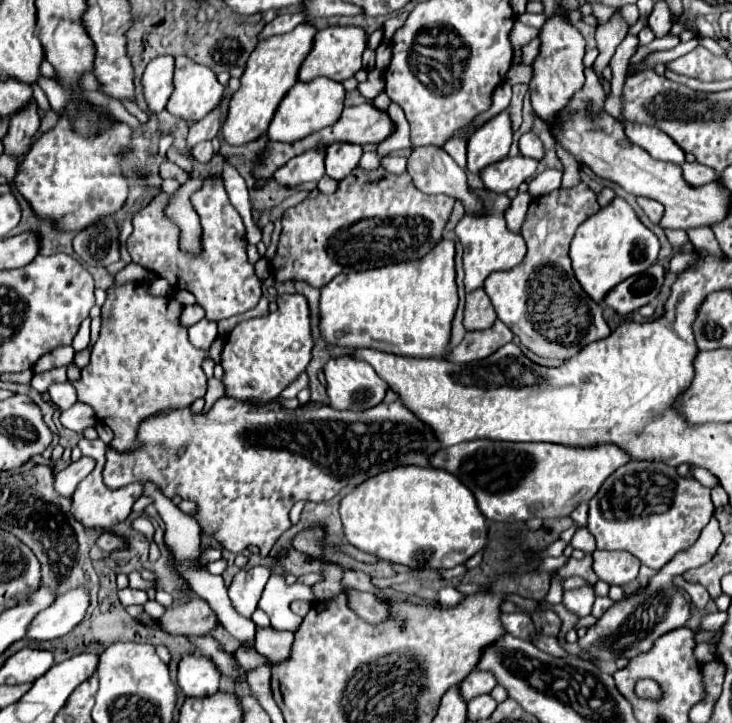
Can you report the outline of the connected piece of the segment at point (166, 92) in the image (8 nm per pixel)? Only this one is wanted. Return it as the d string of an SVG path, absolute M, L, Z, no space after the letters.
M162 55L148 63L142 75L142 85L144 85L144 97L146 97L146 103L150 105L150 111L160 113L166 107L174 91L172 77L174 77L174 57L172 55Z

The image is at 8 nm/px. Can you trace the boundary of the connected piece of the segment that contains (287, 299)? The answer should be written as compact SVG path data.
M284 293L276 299L278 309L266 317L240 321L226 337L222 349L222 367L228 397L248 399L260 397L270 401L278 397L310 363L312 359L312 331L308 301L300 293Z

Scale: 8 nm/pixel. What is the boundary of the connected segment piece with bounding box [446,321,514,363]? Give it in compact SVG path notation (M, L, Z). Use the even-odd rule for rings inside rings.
M496 321L494 327L490 327L486 331L470 331L470 333L466 333L462 343L458 347L454 347L446 355L446 361L470 363L470 361L484 359L484 357L492 355L498 347L512 341L512 337L514 337L512 331L502 321Z

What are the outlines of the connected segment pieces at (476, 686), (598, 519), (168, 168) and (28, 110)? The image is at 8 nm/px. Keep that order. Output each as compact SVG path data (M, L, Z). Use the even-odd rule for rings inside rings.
M474 669L474 671L460 683L460 691L462 691L462 697L464 697L466 701L470 701L474 695L490 693L496 685L498 685L498 681L494 679L494 675L490 675L490 671L478 671L478 669Z
M632 461L614 471L590 499L588 531L602 551L630 551L640 563L660 571L672 557L690 547L712 517L710 489L694 477L680 477L666 463Z
M166 161L166 163L160 167L160 175L162 175L162 179L176 179L176 181L182 183L182 169L176 167L174 163L168 163L168 161Z
M30 101L30 105L24 107L24 111L14 115L14 119L10 121L10 131L2 139L4 153L14 155L16 161L20 163L22 155L30 149L32 139L38 133L38 129L40 129L40 117L36 113L36 103Z

